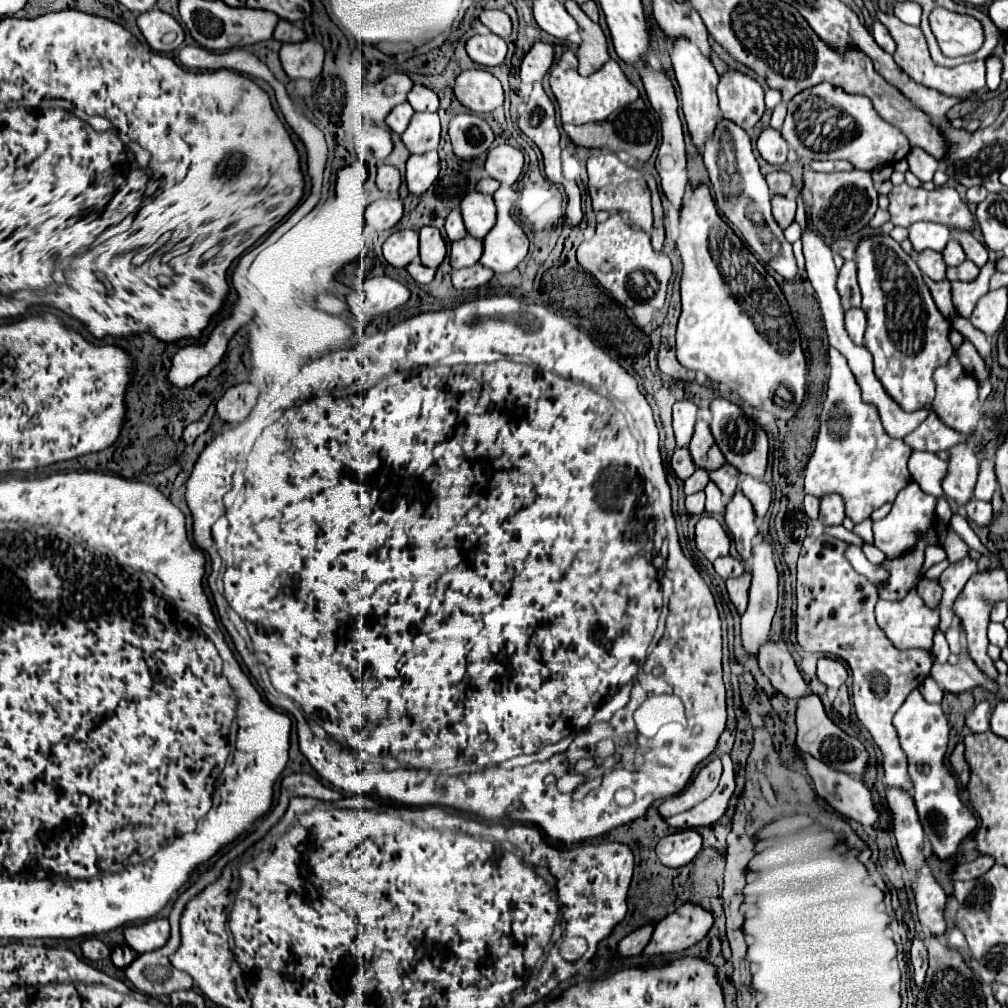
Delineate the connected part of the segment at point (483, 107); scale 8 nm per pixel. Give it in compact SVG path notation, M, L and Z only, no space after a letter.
M485 69L463 71L455 79L455 97L471 113L491 113L503 105L503 87L495 75Z

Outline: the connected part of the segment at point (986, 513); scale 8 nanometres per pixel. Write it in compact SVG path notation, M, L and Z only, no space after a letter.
M973 499L973 503L969 503L969 507L965 507L967 517L971 521L975 521L979 527L989 527L989 523L993 523L993 513L991 513L991 503L981 503L979 499Z

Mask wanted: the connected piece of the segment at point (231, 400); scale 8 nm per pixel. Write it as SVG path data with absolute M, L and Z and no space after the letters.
M253 383L233 385L217 401L217 415L229 423L243 421L251 413L251 409L257 401L257 395L259 395L259 389Z

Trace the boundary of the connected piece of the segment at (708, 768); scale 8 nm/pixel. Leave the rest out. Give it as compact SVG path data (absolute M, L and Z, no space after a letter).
M711 759L693 777L693 781L689 783L689 787L683 793L679 793L677 797L671 797L659 805L659 813L667 819L667 817L673 817L677 813L683 813L683 811L695 807L697 803L705 801L717 789L719 777L721 777L721 759Z

